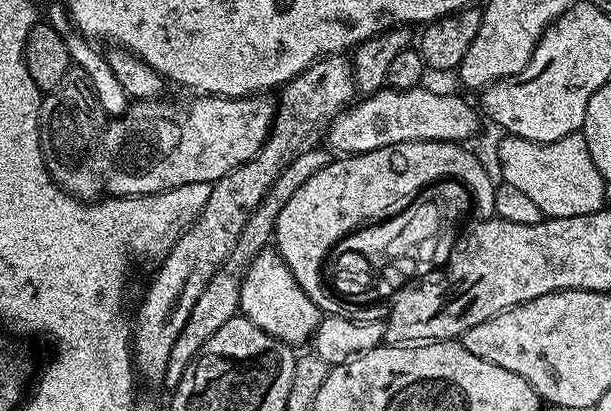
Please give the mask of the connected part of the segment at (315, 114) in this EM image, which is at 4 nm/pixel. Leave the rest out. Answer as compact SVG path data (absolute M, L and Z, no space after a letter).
M344 54L317 58L310 68L284 83L279 91L280 102L278 98L272 128L260 151L246 164L211 183L210 200L206 200L206 208L202 208L200 217L159 259L160 267L149 280L144 299L136 310L136 323L130 326L132 364L139 381L141 378L144 382L163 383L170 348L174 348L178 332L186 328L186 320L190 320L190 312L198 296L202 296L202 288L206 288L210 276L218 272L234 244L238 244L238 236L242 236L242 228L246 220L250 220L254 208L258 208L262 196L266 196L270 184L278 180L288 164L302 152L313 149L319 138L321 141L325 137L332 119L353 101L352 96L355 97L357 92L351 57Z

